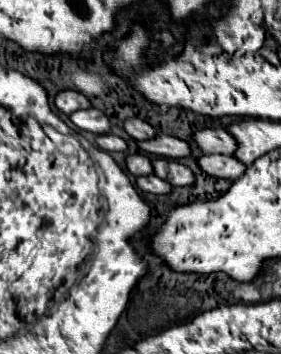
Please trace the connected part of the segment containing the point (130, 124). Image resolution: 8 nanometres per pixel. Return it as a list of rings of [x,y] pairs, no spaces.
[[[126,119],[124,129],[128,135],[132,135],[138,141],[148,141],[148,139],[154,139],[158,135],[158,129],[154,129],[144,119]]]

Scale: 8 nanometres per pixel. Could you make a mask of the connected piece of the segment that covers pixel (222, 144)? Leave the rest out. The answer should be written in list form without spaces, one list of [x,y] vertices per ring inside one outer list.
[[[202,129],[194,133],[192,143],[202,149],[204,153],[222,153],[222,155],[234,155],[238,149],[236,137],[232,137],[224,129]]]

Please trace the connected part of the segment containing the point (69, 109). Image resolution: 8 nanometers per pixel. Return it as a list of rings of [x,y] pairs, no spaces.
[[[72,89],[60,91],[58,97],[56,97],[56,101],[54,101],[54,105],[56,105],[62,113],[68,113],[68,115],[74,113],[74,111],[90,109],[90,107],[92,107],[92,103],[90,103],[90,99],[88,99],[86,95],[78,93],[78,91],[72,91]]]

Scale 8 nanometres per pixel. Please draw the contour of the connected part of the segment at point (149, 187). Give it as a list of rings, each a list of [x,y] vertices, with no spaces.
[[[146,175],[146,177],[138,177],[136,179],[136,185],[142,189],[142,191],[148,191],[148,193],[156,193],[156,195],[166,195],[172,191],[172,185],[162,181],[160,177],[156,175]]]

